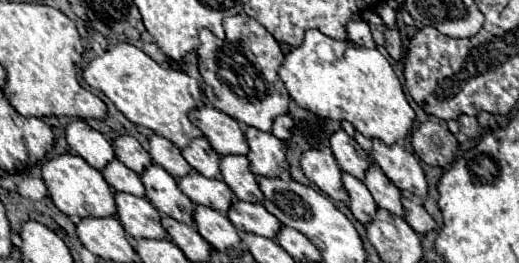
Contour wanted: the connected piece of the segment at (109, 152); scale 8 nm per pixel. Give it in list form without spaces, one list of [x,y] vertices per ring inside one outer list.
[[[73,120],[67,126],[67,144],[77,156],[87,160],[97,170],[103,170],[111,160],[115,160],[113,144],[83,120]]]

